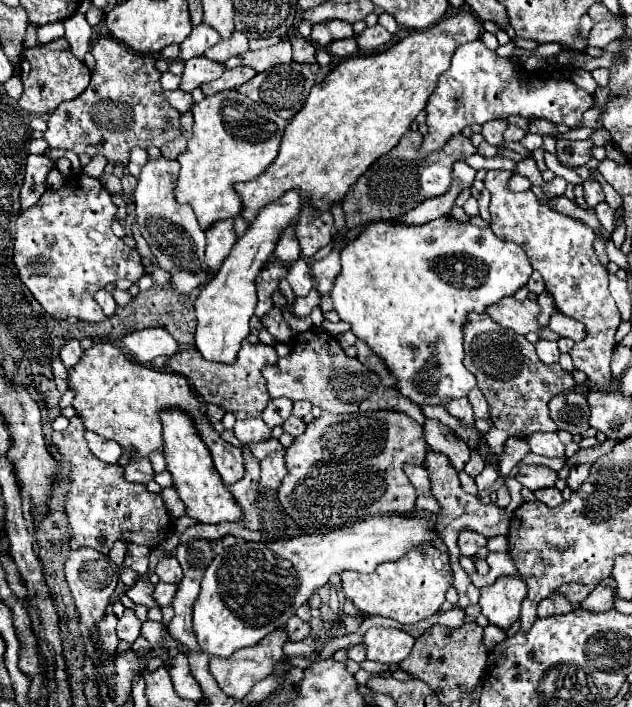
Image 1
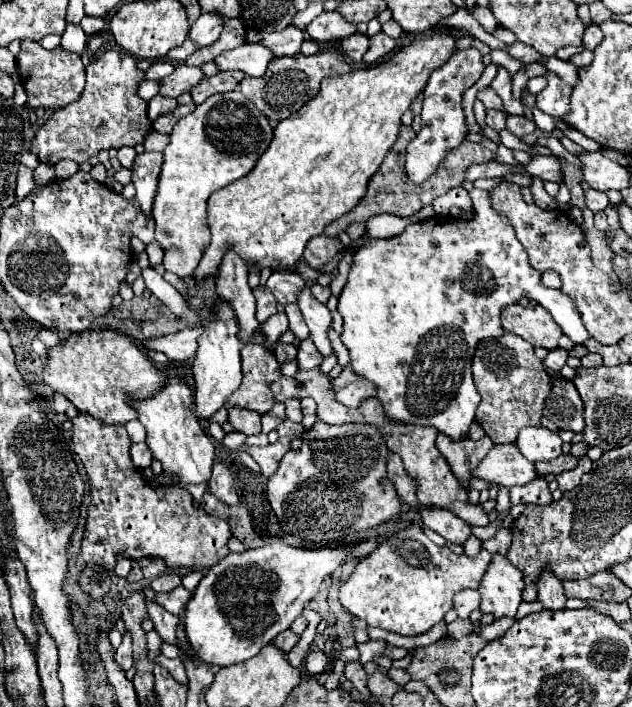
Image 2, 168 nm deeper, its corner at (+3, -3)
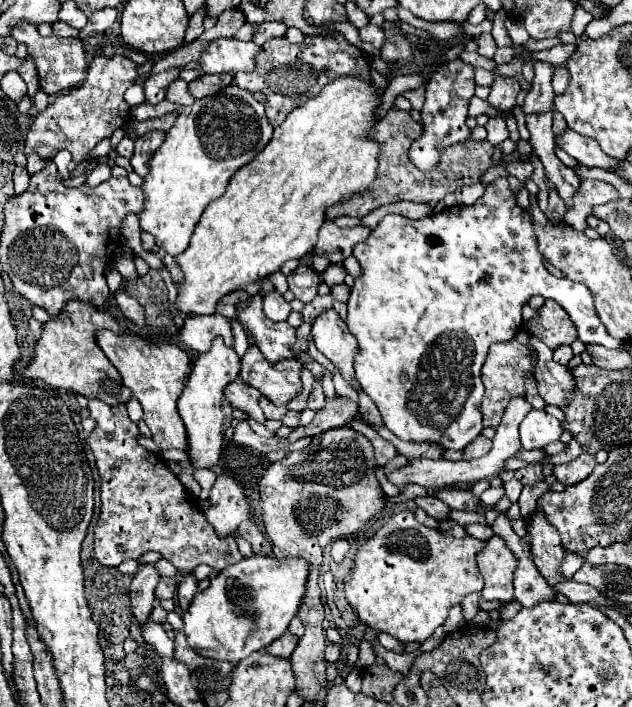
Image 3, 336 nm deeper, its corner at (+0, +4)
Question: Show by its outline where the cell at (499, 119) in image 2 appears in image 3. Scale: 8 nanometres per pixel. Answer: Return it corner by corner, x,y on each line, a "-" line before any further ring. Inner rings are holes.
496,78
490,88
488,104
498,112
508,112
514,108
518,92
520,92
520,86
514,78

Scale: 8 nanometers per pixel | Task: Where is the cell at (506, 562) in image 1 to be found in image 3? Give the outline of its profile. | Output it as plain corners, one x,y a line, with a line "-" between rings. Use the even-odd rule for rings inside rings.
412,512
394,514
364,546
358,548
354,558
354,570
346,582
346,600
356,610
358,618
374,630
392,634
400,642
424,642
432,632
444,624
452,606
460,604
470,592
480,592
484,580
476,566
476,554
484,548
484,540
466,536
452,538
440,530
422,526

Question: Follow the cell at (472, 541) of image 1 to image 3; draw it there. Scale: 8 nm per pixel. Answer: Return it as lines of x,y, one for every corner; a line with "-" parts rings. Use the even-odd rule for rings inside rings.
424,496
424,498
416,498
414,500
428,516
432,516
432,518
436,518
438,522
442,522
442,520
450,520
450,508
448,508
448,504
444,504
440,498
436,498
436,496

